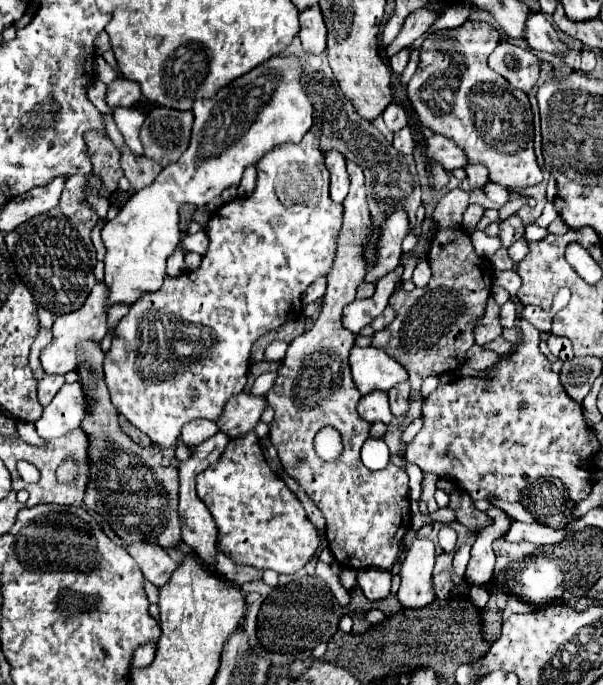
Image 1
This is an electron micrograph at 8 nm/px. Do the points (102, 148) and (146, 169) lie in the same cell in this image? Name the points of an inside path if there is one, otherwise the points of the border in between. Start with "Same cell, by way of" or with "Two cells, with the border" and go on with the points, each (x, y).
Two cells, with the border (119, 148), (120, 164), (125, 176)

